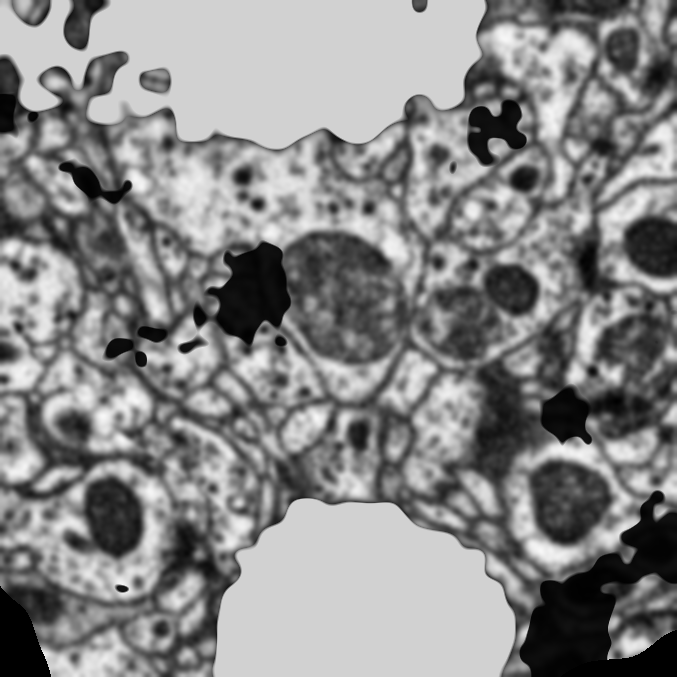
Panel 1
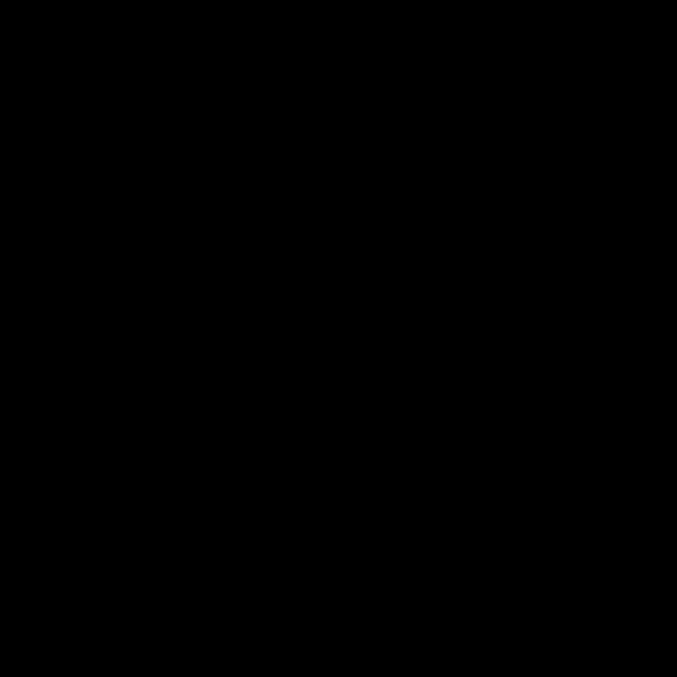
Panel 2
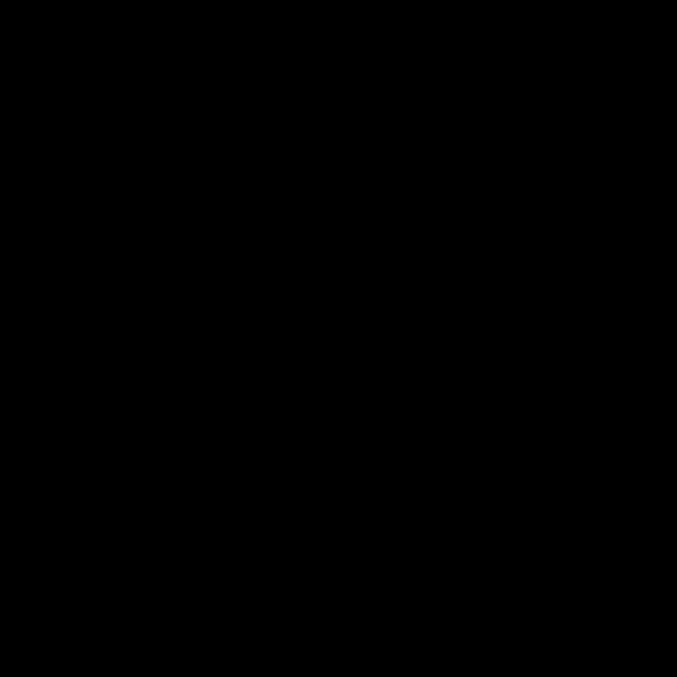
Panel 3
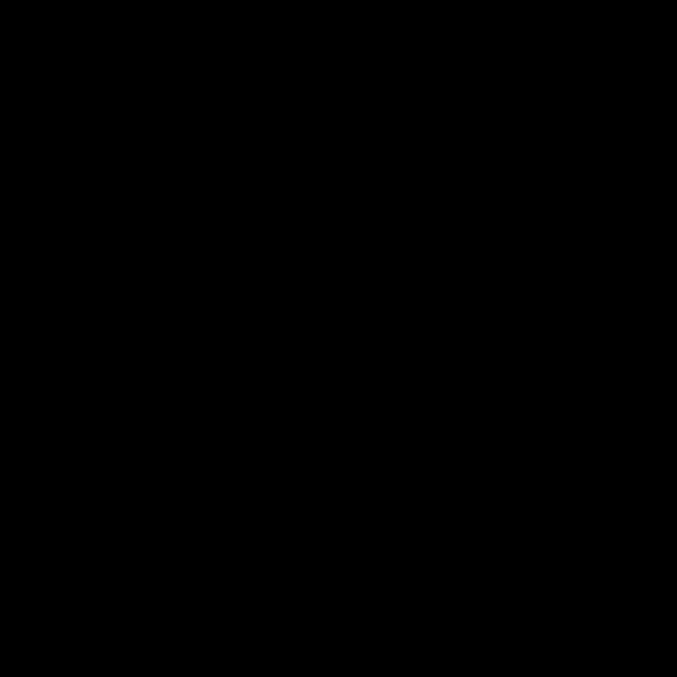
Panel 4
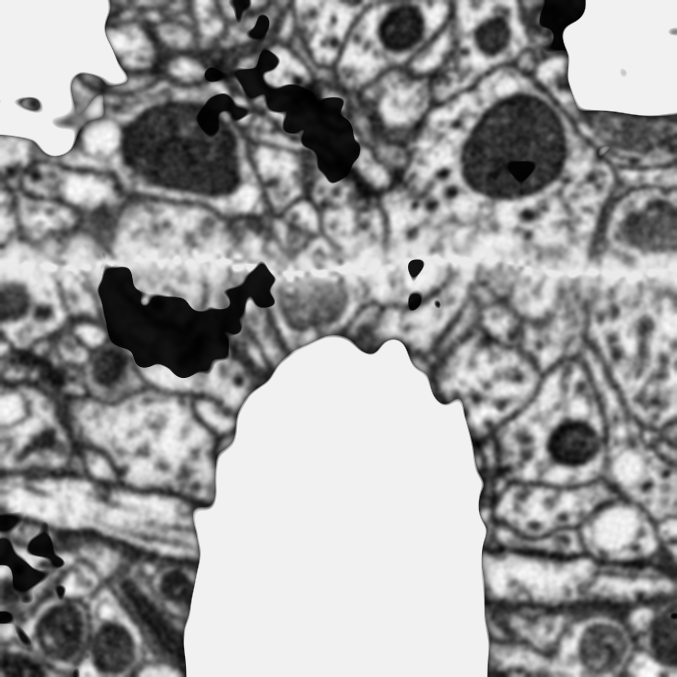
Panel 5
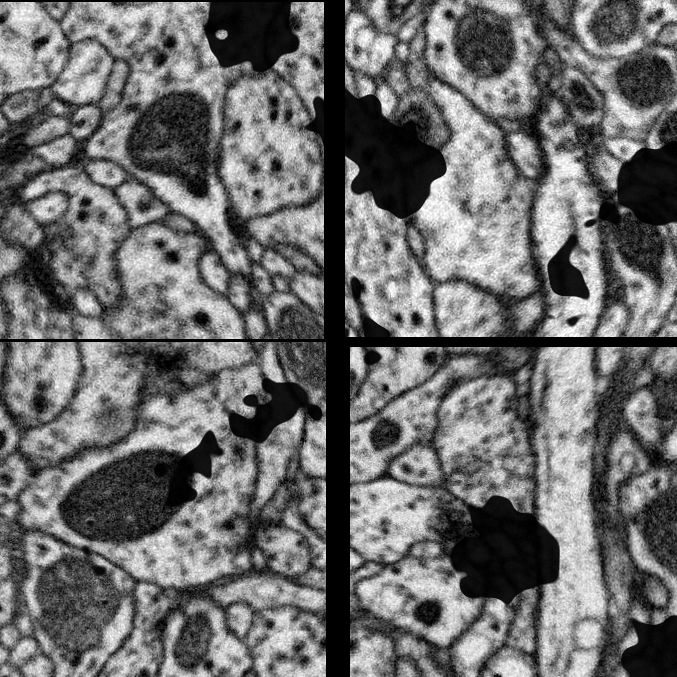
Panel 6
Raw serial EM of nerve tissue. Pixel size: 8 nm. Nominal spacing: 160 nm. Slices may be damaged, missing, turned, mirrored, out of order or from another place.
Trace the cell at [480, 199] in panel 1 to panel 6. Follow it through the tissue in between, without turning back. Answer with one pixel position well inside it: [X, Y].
[434, 596]

